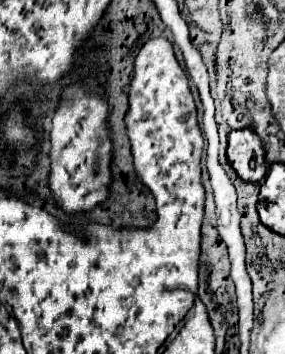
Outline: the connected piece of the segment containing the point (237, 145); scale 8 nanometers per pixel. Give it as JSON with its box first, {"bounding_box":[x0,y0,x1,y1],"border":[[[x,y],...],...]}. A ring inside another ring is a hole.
{"bounding_box":[228,129,266,183],"border":[[[250,129],[228,133],[228,163],[246,183],[258,183],[266,177],[266,161],[262,141]]]}

